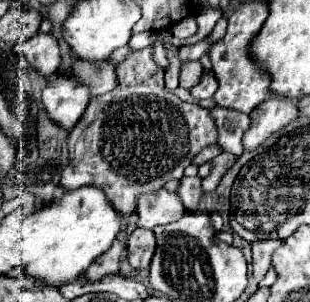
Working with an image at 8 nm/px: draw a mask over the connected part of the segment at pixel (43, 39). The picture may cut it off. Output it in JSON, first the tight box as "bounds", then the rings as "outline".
{"bounds":[17,33,61,77],"outline":[[[37,33],[35,37],[27,39],[25,43],[19,43],[17,55],[23,57],[43,77],[53,75],[57,71],[59,63],[61,63],[59,45],[57,45],[57,39],[51,33],[47,33],[47,35]]]}

